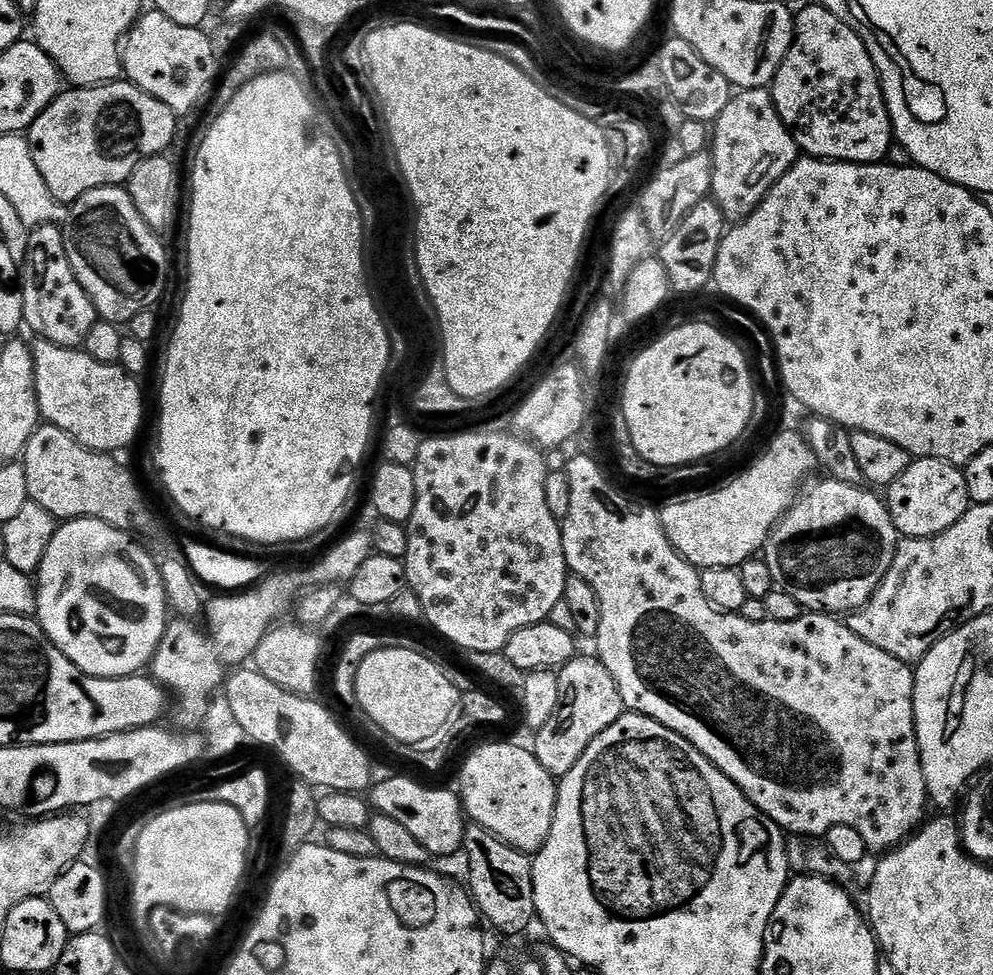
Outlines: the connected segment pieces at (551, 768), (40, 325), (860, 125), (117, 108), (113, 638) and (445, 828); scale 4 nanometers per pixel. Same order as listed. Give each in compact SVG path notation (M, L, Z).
M577 654L570 662L566 662L556 672L558 678L558 710L554 710L550 722L535 733L534 751L538 762L542 762L542 770L546 770L553 778L563 778L574 770L578 758L586 754L586 746L602 734L602 730L610 730L614 722L624 715L626 709L622 702L622 694L618 694L618 682L614 682L610 670L595 654Z
M43 224L31 229L22 271L18 281L24 307L24 328L33 332L33 337L54 342L54 346L80 348L86 342L86 334L98 319L94 302L82 290L82 282L66 258L63 231L57 225Z
M812 2L794 16L792 45L778 66L770 91L778 118L790 130L797 149L813 160L837 160L843 164L878 164L885 159L888 148L894 143L892 119L882 94L880 76L874 62L858 34L830 14L819 2Z
M121 78L111 84L98 84L95 88L72 86L61 91L56 100L50 102L50 106L46 106L46 110L42 110L42 114L38 114L36 121L28 127L26 139L30 146L30 154L34 158L34 166L38 166L38 174L42 174L42 182L46 182L46 190L50 190L50 194L54 194L54 198L58 198L58 202L71 206L75 204L78 198L82 198L82 194L86 194L90 190L123 185L130 179L134 174L134 170L143 160L167 153L169 151L168 147L172 144L172 139L176 136L176 123L178 123L178 117L176 113L170 110L170 106L158 102L158 98L146 95L141 88L137 88L135 84Z
M101 520L61 523L38 573L35 619L54 646L92 677L126 677L145 669L170 618L159 563L128 534Z
M392 776L389 780L373 783L370 789L370 804L379 815L394 818L394 822L402 822L413 838L418 838L422 846L426 846L429 857L452 856L461 851L464 846L464 829L466 827L466 813L464 805L455 791L447 792L444 788L427 788L408 776Z

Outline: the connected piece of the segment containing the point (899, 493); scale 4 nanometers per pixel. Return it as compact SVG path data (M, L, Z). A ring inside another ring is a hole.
M922 456L913 459L905 472L888 485L886 503L890 518L901 537L930 538L942 534L968 513L970 501L964 469L938 458Z

